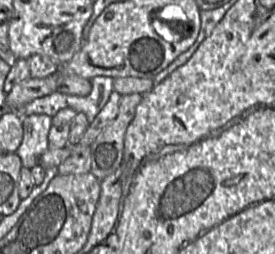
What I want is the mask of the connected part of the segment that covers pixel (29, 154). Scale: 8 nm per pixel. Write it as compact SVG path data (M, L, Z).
M45 114L23 116L23 139L16 154L22 167L32 169L38 165L40 156L49 148L48 134L52 117Z

